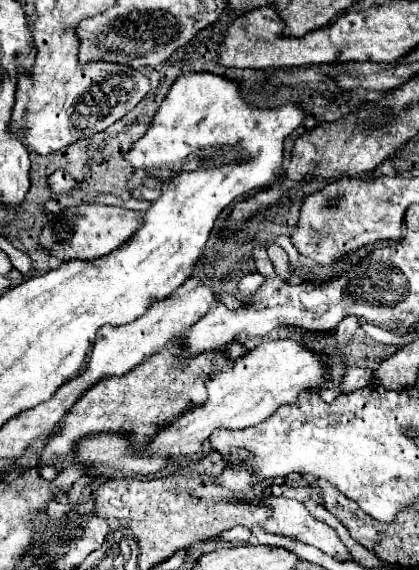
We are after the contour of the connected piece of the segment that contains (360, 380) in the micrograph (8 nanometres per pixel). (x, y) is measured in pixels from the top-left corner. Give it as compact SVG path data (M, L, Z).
M348 368L342 384L340 384L340 390L342 392L352 392L352 390L360 390L364 388L366 384L370 384L372 380L372 370L370 368Z

